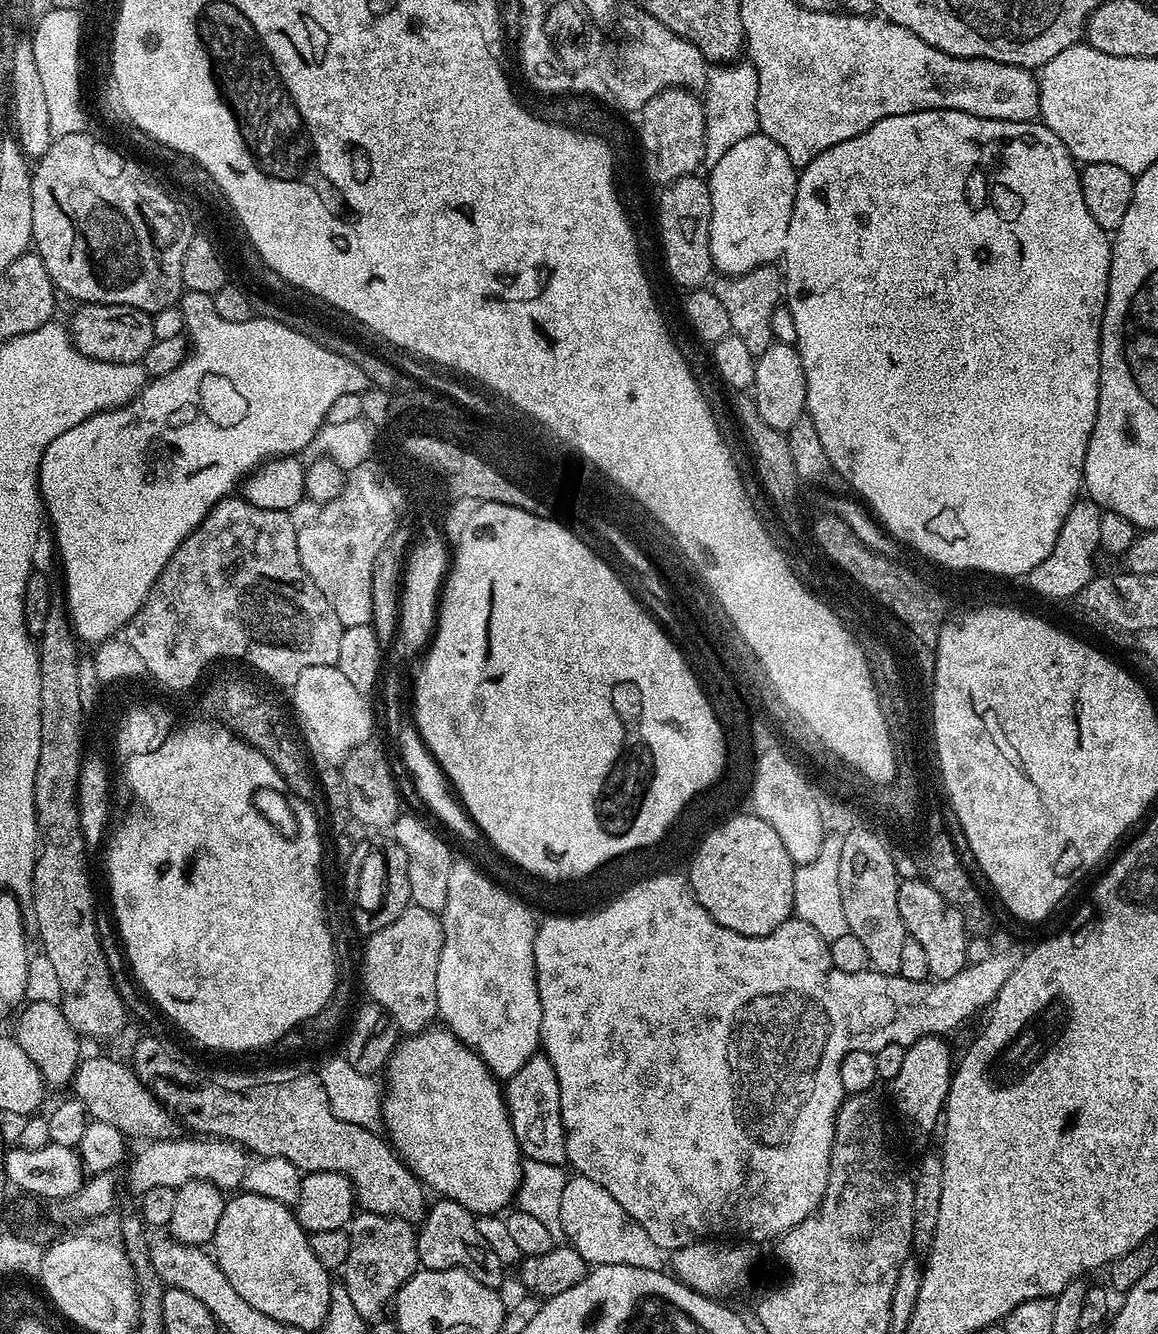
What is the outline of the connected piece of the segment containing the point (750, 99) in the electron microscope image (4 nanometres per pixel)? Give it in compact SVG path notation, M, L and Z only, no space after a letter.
M748 62L733 66L711 65L707 72L707 86L702 92L704 105L704 163L711 168L731 147L743 139L759 133L757 100L758 74Z

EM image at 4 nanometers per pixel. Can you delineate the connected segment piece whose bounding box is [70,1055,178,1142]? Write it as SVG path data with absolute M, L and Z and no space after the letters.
M85 1055L81 1059L76 1068L70 1083L71 1095L82 1102L82 1106L88 1111L89 1117L98 1122L110 1122L110 1126L114 1126L123 1132L125 1137L141 1136L141 1141L151 1142L154 1140L171 1140L177 1135L177 1121L171 1112L153 1096L148 1087L136 1077L135 1072L127 1063L119 1064L116 1060L111 1060L108 1056L88 1056Z

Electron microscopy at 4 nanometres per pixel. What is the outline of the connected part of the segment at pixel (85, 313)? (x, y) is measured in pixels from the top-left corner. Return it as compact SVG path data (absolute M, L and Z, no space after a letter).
M81 303L71 313L70 319L72 343L77 350L102 362L141 363L156 340L152 316L134 306Z

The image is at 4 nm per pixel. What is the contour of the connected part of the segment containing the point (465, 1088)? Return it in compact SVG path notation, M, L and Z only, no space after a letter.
M429 1026L425 1028L423 1032L405 1035L403 1039L397 1043L396 1048L392 1051L391 1058L388 1059L386 1077L387 1076L388 1084L386 1080L386 1091L382 1096L382 1124L383 1127L388 1127L386 1136L396 1155L407 1164L411 1172L413 1172L421 1184L424 1185L425 1189L432 1191L433 1188L433 1190L437 1192L435 1194L437 1197L458 1202L466 1211L472 1213L475 1217L495 1216L503 1213L505 1209L515 1201L516 1192L520 1189L522 1153L518 1142L514 1138L514 1126L510 1122L508 1105L504 1103L501 1081L492 1075L490 1069L482 1062L480 1055L472 1051L472 1049L467 1048L467 1046L464 1045L453 1032L448 1031L447 1028L443 1026Z

